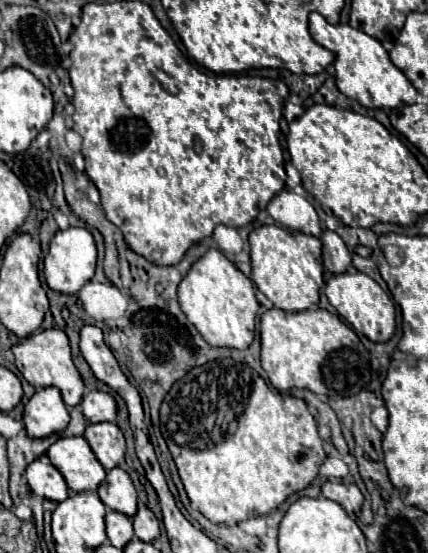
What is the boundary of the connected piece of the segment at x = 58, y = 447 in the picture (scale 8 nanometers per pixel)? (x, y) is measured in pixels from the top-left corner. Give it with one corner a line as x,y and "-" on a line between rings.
81,436
57,440
49,448
47,456
73,492
97,492
99,484
107,476
105,468
95,460
87,440

